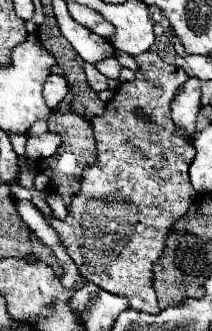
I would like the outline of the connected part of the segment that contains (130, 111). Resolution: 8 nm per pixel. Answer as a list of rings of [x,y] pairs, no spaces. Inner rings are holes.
[[[146,51],[134,59],[140,65],[135,78],[122,83],[116,89],[116,95],[106,103],[110,105],[110,109],[104,115],[92,119],[98,157],[96,163],[80,175],[80,191],[72,197],[66,219],[48,219],[48,215],[44,215],[44,219],[58,233],[60,243],[66,247],[66,253],[70,255],[70,259],[74,259],[80,275],[86,281],[98,285],[100,289],[106,289],[108,293],[126,295],[132,309],[158,313],[160,309],[156,303],[156,293],[152,289],[152,267],[162,255],[164,239],[170,227],[188,211],[196,195],[188,177],[188,167],[196,151],[192,147],[192,141],[178,131],[170,117],[170,101],[176,95],[178,87],[189,78],[186,71],[178,65],[162,61],[158,53],[152,51]],[[138,108],[145,109],[148,122],[138,117]]]

